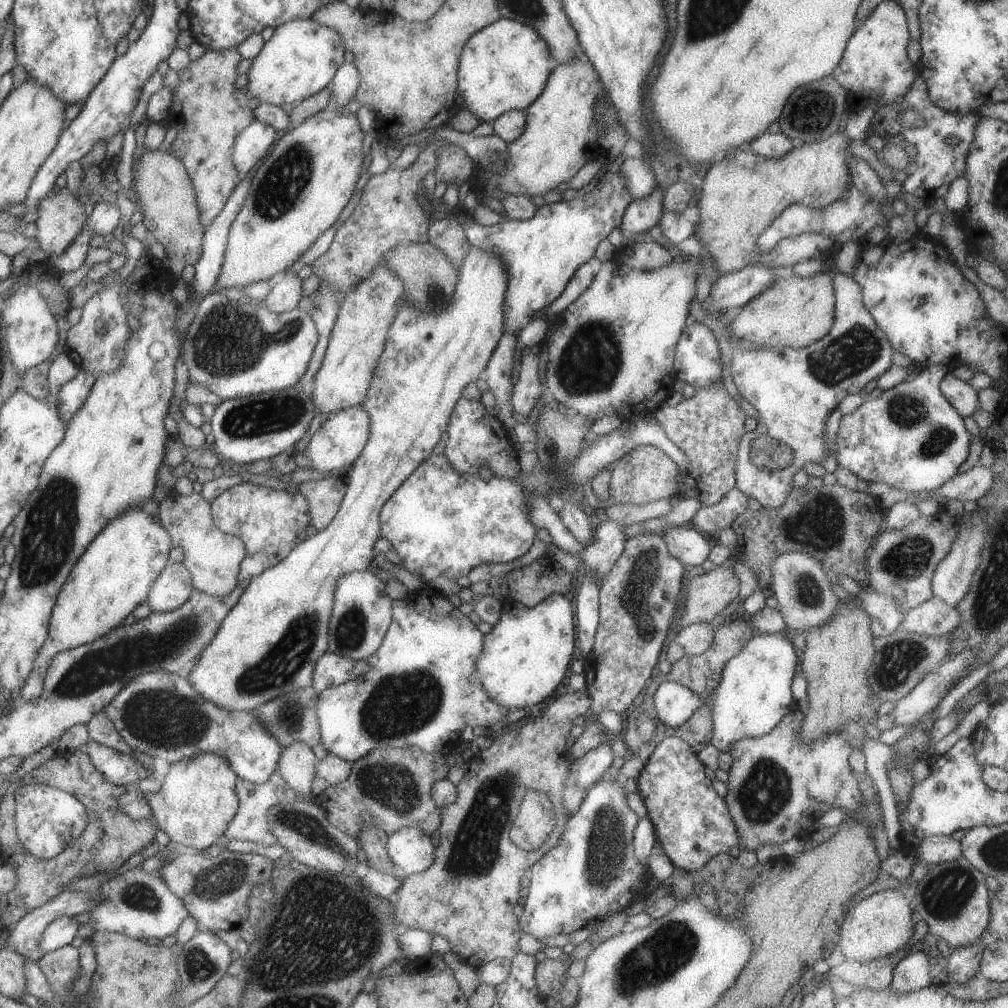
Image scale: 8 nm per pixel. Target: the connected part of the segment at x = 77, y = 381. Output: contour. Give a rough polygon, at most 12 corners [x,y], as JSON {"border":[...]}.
{"border":[[81,369],[58,392],[68,423],[86,402],[97,375]]}

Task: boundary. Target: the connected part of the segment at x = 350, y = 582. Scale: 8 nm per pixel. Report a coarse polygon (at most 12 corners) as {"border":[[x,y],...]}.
{"border":[[370,570],[336,580],[328,653],[362,661],[390,627],[392,600]]}

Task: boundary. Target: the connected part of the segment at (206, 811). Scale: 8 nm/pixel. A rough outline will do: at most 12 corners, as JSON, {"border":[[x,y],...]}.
{"border":[[214,752],[173,763],[144,796],[171,842],[202,853],[238,812]]}

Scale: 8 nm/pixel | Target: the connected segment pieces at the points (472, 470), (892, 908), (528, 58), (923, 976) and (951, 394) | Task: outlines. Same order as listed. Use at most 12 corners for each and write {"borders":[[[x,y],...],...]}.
{"borders":[[[462,396],[444,454],[462,474],[518,478],[505,425]],[[880,890],[848,910],[838,945],[870,962],[914,936],[911,903]],[[496,20],[466,42],[456,92],[481,123],[524,111],[550,78],[532,26]],[[908,952],[894,966],[894,992],[910,992],[933,985],[932,956]],[[951,371],[940,391],[960,416],[978,408],[978,393],[969,382]]]}

